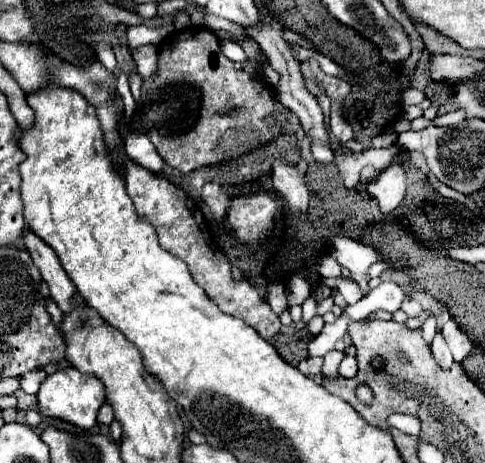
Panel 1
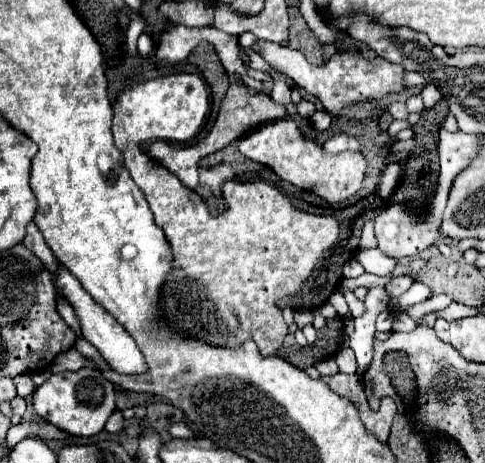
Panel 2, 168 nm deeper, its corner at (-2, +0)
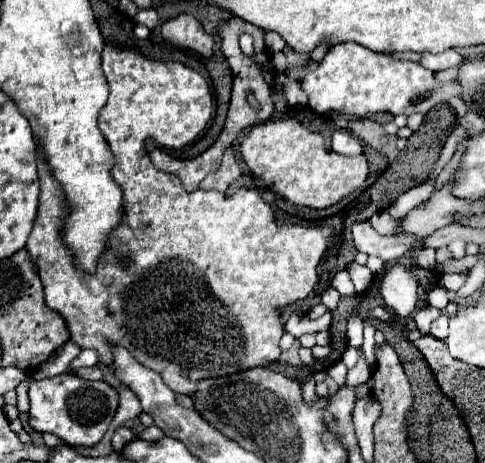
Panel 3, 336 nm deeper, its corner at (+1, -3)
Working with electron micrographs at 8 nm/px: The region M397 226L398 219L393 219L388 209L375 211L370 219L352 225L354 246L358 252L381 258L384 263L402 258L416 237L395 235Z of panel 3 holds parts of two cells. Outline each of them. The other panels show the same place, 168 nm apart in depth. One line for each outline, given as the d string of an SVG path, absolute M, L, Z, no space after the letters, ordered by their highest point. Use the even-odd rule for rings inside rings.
M388 209L375 211L375 214L370 216L368 222L371 223L374 230L382 235L395 235L398 219L393 219L389 215Z
M368 220L352 225L352 238L358 252L381 258L384 263L402 258L416 241L416 237L410 235L378 234Z

